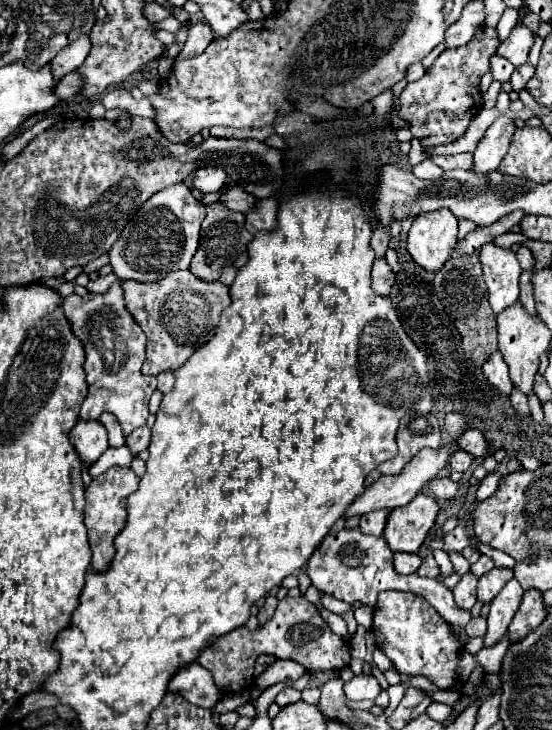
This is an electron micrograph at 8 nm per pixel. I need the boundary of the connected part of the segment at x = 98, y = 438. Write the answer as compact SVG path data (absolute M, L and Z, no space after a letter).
M79 420L69 432L71 444L85 464L93 464L107 448L107 430L97 420Z

